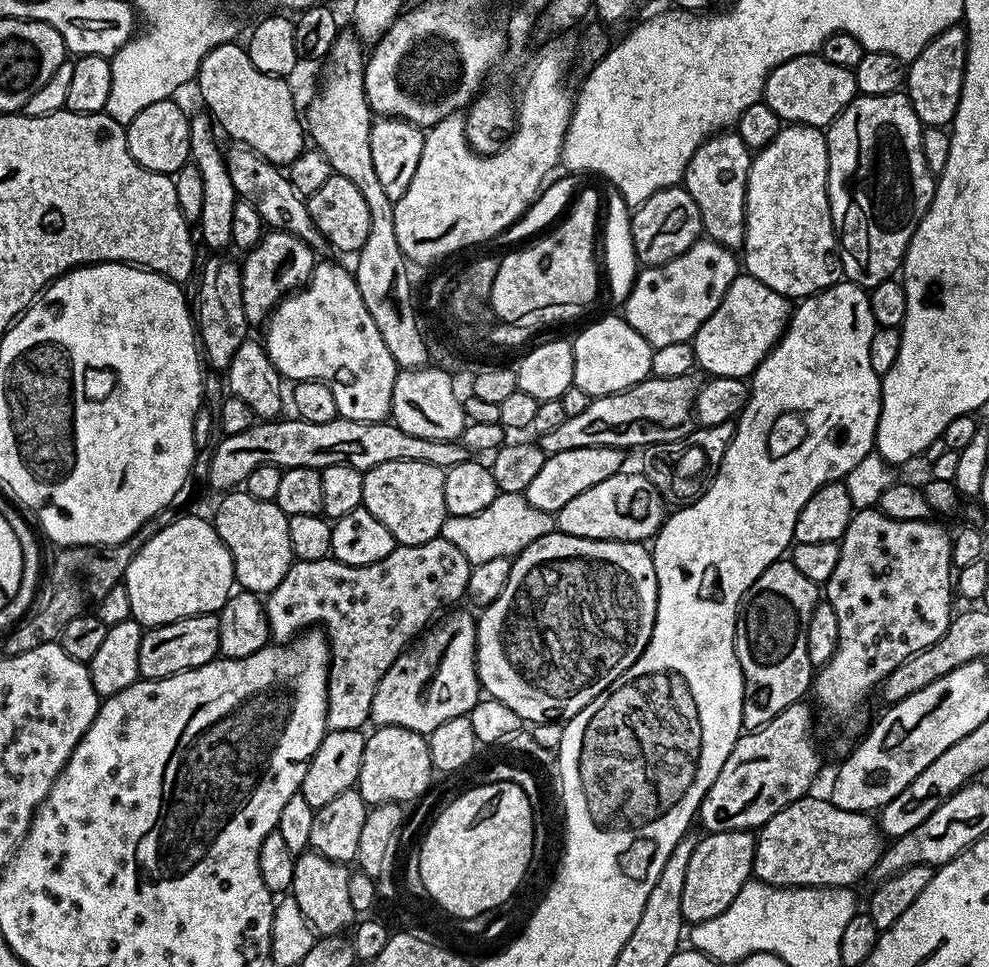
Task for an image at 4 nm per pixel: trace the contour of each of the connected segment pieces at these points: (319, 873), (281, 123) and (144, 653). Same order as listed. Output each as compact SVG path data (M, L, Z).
M305 850L296 856L290 895L298 902L298 910L302 910L306 922L317 937L343 933L353 923L354 913L350 906L351 877L349 865L340 864L317 852Z
M239 43L223 44L208 52L206 58L200 63L199 74L196 79L196 87L200 90L200 96L204 100L205 109L214 117L215 123L228 136L237 140L237 145L251 148L263 160L268 160L277 166L287 166L298 158L306 148L306 132L302 127L302 120L296 117L294 96L287 79L283 77L266 75L257 70L250 62L247 49Z
M216 614L203 616L181 616L169 624L159 624L144 633L142 644L138 646L138 670L146 680L161 680L198 666L206 666L220 656L218 630L220 618Z

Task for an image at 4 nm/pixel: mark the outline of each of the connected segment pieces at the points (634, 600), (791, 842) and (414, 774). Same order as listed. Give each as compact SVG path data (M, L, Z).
M553 530L530 542L530 546L523 548L519 556L512 560L510 578L506 586L502 586L502 594L494 598L494 602L483 605L476 622L476 673L480 679L480 687L491 699L506 702L514 714L518 714L521 721L529 725L548 726L553 722L566 722L574 714L578 714L602 690L606 690L620 677L646 650L650 642L650 634L654 630L656 621L656 607L658 606L658 578L654 570L651 551L643 543L631 540L591 540L578 538L559 530Z
M815 794L804 796L800 800L794 801L790 806L778 810L778 814L774 814L774 818L770 818L770 822L766 822L758 829L755 833L755 838L756 849L754 850L754 862L752 863L752 876L757 880L761 880L764 884L773 884L779 888L846 888L856 886L856 883L858 883L863 876L867 877L869 873L871 873L882 851L882 843L880 844L880 840L882 841L882 833L878 827L877 821L873 819L869 813L842 810L838 806L834 806L831 799L824 798L824 800L819 800Z
M380 726L375 731L376 733L373 736L369 735L364 741L358 790L365 802L370 806L374 804L407 805L407 800L418 799L432 784L434 769L430 762L430 750L428 749L427 739L419 732L399 728L398 726Z

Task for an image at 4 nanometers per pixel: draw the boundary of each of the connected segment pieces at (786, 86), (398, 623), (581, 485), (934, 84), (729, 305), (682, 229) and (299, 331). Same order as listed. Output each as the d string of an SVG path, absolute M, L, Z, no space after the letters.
M819 54L790 58L790 62L782 62L782 66L775 68L766 78L762 102L774 112L782 122L788 124L808 124L811 128L827 129L846 110L846 106L856 99L856 74L853 69L833 66L826 62L826 58Z
M443 538L425 544L397 546L390 554L386 554L386 558L370 566L350 566L331 558L296 560L292 563L290 570L286 570L286 578L282 578L282 582L278 582L278 586L267 593L264 613L271 639L276 642L287 642L313 626L319 626L326 633L330 645L326 722L331 731L360 730L365 727L364 723L369 723L374 690L378 690L378 682L382 682L386 670L390 670L401 652L433 623L432 615L435 612L443 613L452 606L447 604L465 599L471 573L472 563L466 554L462 554L454 542Z
M606 446L553 452L545 459L542 470L538 470L537 476L532 479L523 495L530 506L534 506L534 510L555 514L562 510L562 506L566 506L566 502L570 502L570 498L578 498L582 490L590 490L590 486L598 486L598 482L606 482L606 478L621 472L625 467L624 456L621 449Z
M953 26L942 30L942 34L935 36L907 65L906 95L910 106L914 106L914 114L918 114L921 125L930 128L951 125L962 94L967 53L967 32L963 27Z
M738 274L730 284L730 290L726 290L718 310L714 310L714 314L702 322L690 341L699 371L708 372L704 374L709 377L751 377L765 356L776 347L789 319L789 297L770 290L770 286L762 286L758 278Z
M682 186L658 190L650 194L646 202L635 205L631 213L631 224L636 258L645 268L662 266L686 254L686 250L690 250L690 246L694 246L701 239L704 231L698 205Z
M317 263L310 283L295 294L285 296L272 309L266 321L267 328L268 333L262 336L262 343L285 381L320 380L329 384L337 413L343 419L358 422L384 422L389 419L398 369L390 350L386 350L386 342L382 342L382 334L378 334L378 326L374 326L374 318L370 318L370 310L366 310L366 302L362 302L362 294L358 294L356 277L349 269L347 272L340 264Z

